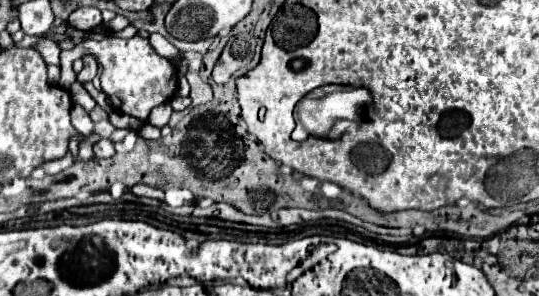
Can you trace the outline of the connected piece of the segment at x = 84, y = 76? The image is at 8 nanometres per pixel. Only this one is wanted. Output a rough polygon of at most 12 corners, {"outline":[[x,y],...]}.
{"outline":[[95,56],[83,58],[83,70],[77,74],[77,82],[87,84],[97,74]]}

